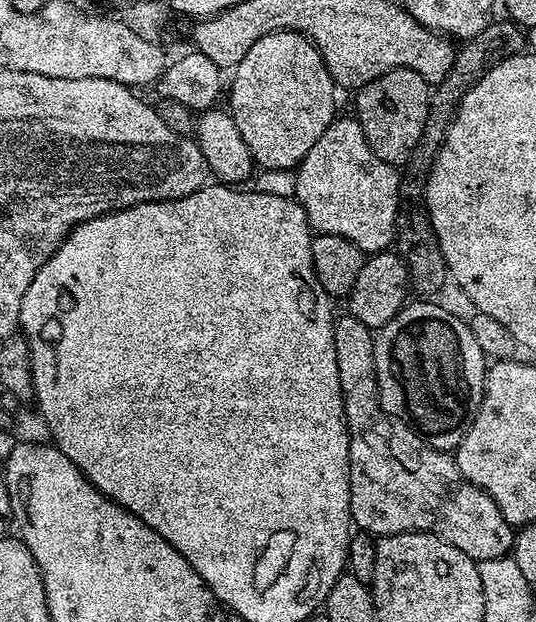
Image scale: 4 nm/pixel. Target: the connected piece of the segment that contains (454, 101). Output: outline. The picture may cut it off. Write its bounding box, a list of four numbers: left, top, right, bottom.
[394,19,514,295]

